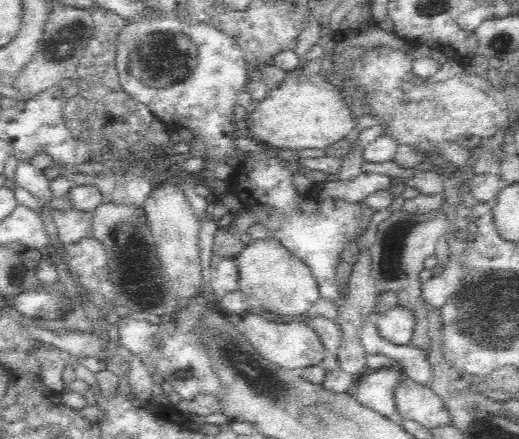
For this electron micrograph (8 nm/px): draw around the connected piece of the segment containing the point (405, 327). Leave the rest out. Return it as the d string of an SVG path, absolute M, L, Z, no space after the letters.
M400 304L392 308L379 309L373 320L380 335L396 345L410 345L416 316Z

